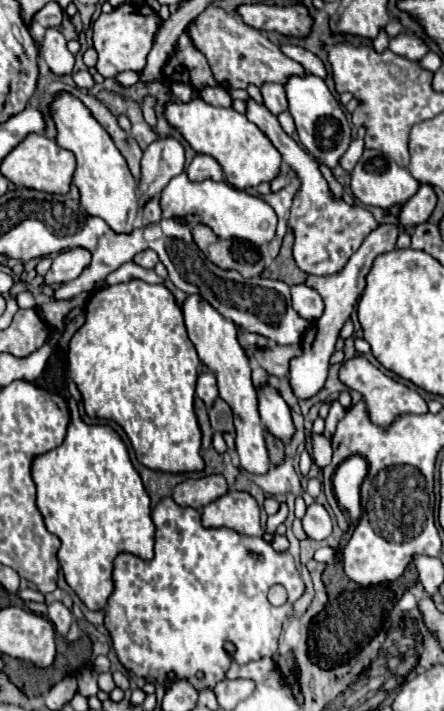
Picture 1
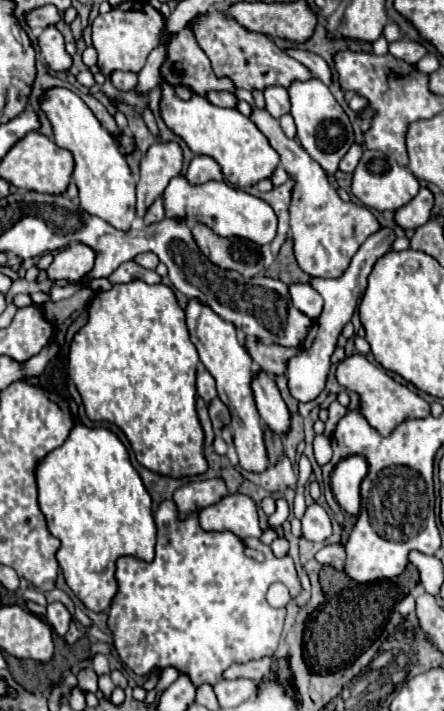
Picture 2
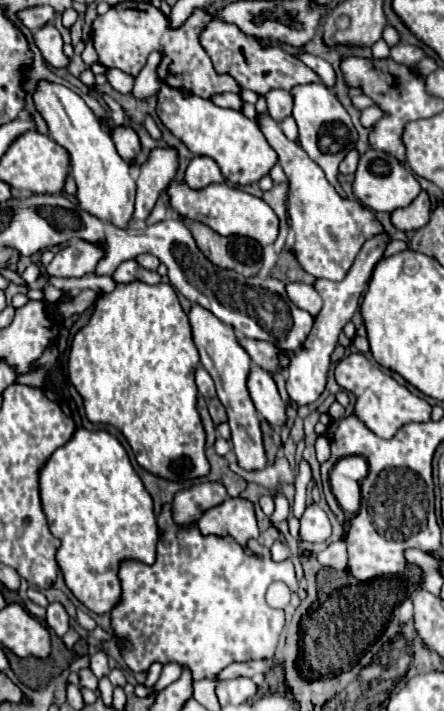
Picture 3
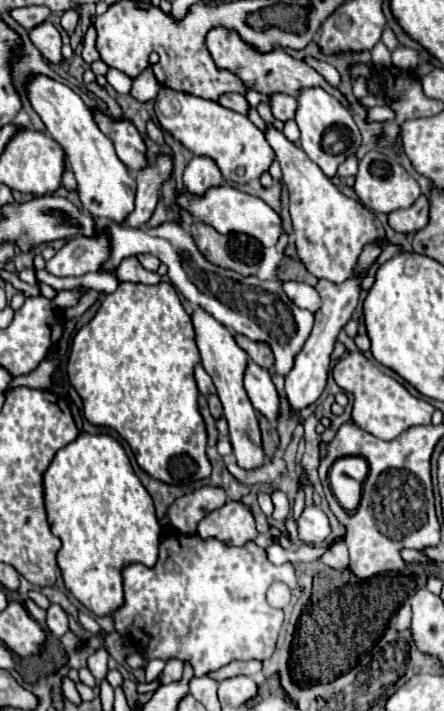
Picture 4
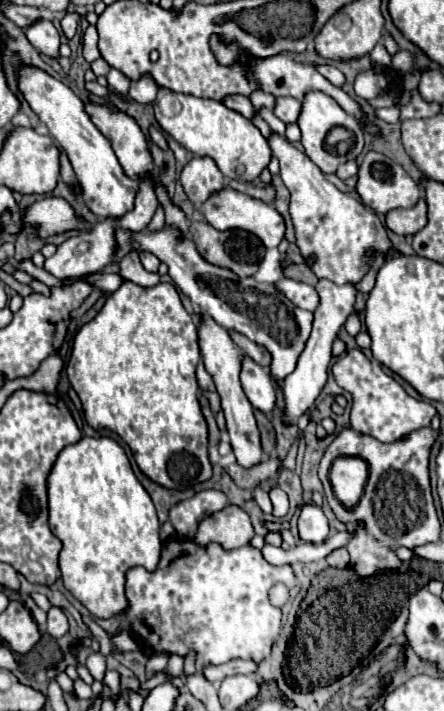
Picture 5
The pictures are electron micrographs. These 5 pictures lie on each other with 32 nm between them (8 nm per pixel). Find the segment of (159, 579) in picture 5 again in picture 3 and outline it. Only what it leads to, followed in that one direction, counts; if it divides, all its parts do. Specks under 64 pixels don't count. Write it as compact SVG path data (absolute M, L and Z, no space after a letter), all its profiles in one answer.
M164 504L156 520L160 530L156 562L148 566L138 560L122 560L118 570L122 594L110 612L110 624L120 638L118 646L126 666L132 672L148 672L154 662L176 662L182 668L190 668L192 680L216 680L218 672L232 662L272 658L284 626L284 610L270 608L264 596L268 586L276 580L282 580L290 592L298 592L292 560L274 562L270 548L258 544L258 540L250 540L248 548L242 548L232 536L204 536L196 528L196 522L182 528L172 520L172 504Z

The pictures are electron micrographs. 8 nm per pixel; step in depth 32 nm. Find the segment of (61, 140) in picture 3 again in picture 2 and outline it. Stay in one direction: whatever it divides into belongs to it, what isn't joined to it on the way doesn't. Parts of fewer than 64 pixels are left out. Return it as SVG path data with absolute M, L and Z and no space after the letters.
M66 88L48 90L42 100L42 110L52 122L56 144L74 154L76 166L72 180L80 192L80 206L88 214L106 220L116 230L130 230L130 224L136 218L136 180L114 138L106 128L102 128L80 96Z

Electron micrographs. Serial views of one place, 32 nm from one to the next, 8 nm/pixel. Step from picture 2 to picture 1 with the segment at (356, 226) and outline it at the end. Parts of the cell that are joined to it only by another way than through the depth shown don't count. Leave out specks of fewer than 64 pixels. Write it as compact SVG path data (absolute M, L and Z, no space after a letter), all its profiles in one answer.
M252 98L246 100L246 118L254 122L270 140L272 144L282 152L284 162L296 170L300 178L300 188L294 196L292 210L290 210L290 226L294 230L296 242L294 242L294 260L306 274L336 274L344 268L348 258L360 248L364 238L378 226L374 216L364 210L362 206L348 206L344 200L334 200L328 182L318 170L318 164L308 156L278 124L276 116L264 108L264 104L256 104Z

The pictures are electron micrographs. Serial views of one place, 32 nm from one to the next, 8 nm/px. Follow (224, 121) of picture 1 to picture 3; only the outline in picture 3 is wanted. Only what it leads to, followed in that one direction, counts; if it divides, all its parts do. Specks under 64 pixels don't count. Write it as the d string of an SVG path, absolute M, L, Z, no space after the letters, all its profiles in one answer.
M172 96L170 100L176 104L176 110L172 114L166 114L158 108L158 116L164 122L164 126L176 138L180 138L192 154L214 158L216 164L220 166L224 178L230 184L246 186L246 184L258 182L262 176L270 174L272 166L278 162L278 154L266 142L258 124L248 120L242 112L232 112L230 108L220 108L200 96L188 96L188 98Z

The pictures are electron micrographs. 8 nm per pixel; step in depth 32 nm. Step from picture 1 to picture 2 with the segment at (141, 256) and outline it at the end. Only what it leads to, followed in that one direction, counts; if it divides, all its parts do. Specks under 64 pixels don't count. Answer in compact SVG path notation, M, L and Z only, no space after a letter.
M144 252L144 254L136 256L136 258L134 258L134 262L136 262L136 264L140 264L142 268L150 268L150 270L154 270L154 268L158 266L158 256L156 256L154 252Z

